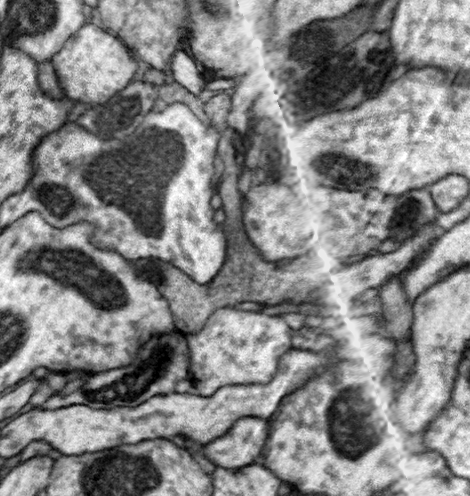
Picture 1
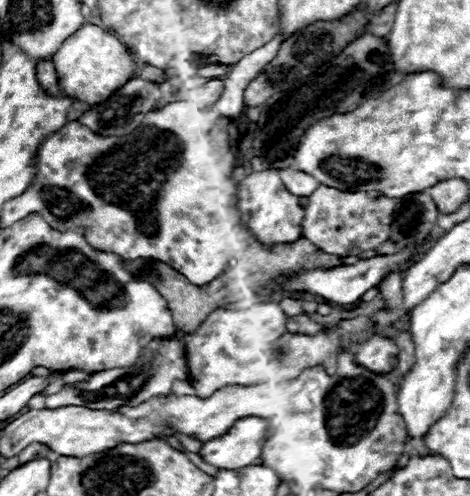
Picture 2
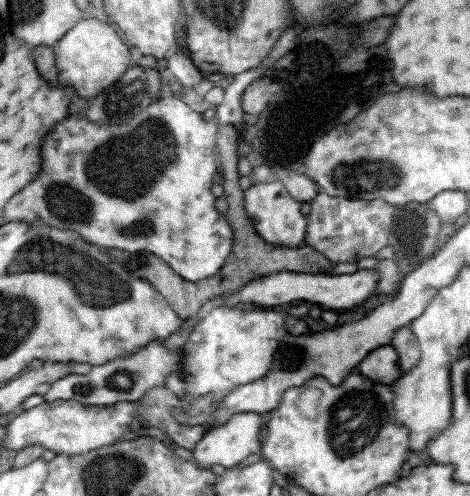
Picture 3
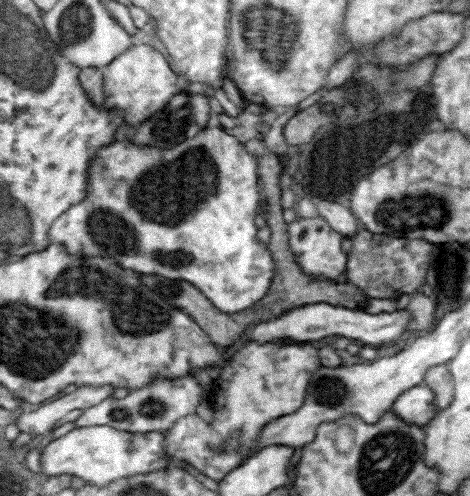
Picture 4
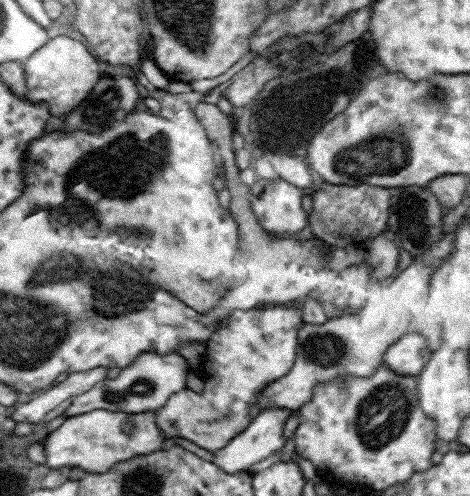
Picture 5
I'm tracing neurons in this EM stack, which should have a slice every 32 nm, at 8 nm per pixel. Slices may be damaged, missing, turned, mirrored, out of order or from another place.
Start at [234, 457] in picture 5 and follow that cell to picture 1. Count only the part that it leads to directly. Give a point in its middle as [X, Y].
[246, 442]

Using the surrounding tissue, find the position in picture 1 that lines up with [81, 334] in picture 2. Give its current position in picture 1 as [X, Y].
[82, 335]

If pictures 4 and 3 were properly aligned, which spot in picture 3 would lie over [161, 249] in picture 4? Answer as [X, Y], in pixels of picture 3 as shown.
[121, 222]

